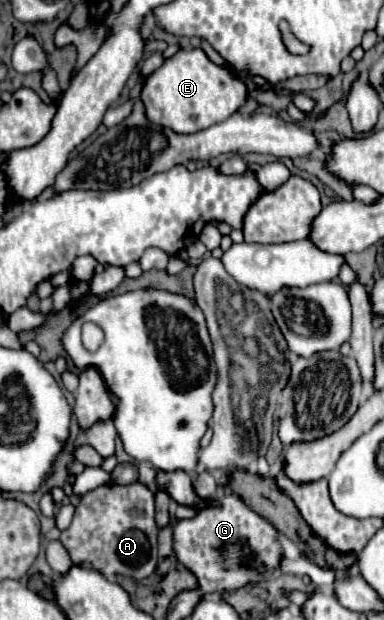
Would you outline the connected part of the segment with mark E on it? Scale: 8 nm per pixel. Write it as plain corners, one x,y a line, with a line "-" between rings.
181,49
171,59
165,59
165,63
155,73
149,75
147,83
141,89
139,99
145,107
145,115
147,115
147,119
151,119
151,123
171,127
175,133
195,133
195,131
207,129
207,127
231,117
245,103
247,87
245,87
243,79
239,79
237,75
231,73
231,69
211,63
207,59
207,55
203,53
203,49

